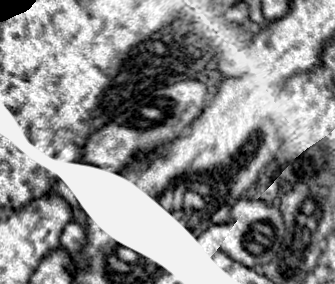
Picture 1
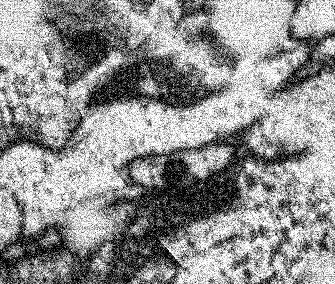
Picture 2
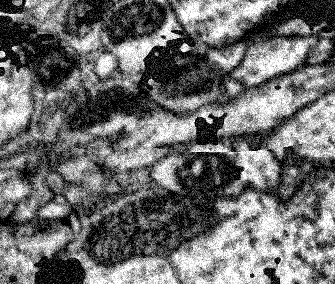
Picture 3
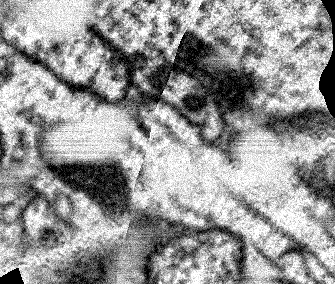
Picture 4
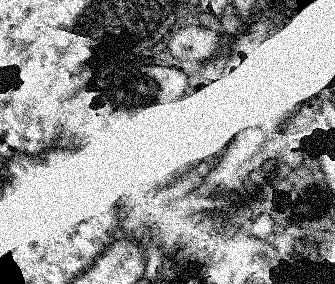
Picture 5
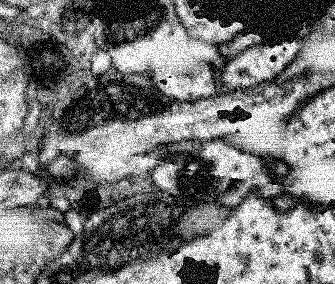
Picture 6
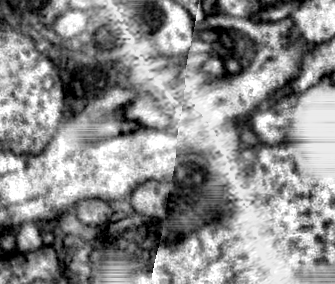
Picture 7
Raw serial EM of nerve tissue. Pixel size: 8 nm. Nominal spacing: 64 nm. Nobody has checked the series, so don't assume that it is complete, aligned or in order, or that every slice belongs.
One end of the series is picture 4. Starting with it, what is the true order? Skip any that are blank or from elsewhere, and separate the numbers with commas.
4, 2, 7, 1, 5, 3, 6

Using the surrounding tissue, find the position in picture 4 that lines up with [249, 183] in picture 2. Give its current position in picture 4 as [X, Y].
[150, 65]

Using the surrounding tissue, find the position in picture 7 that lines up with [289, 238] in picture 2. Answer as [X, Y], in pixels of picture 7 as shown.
[289, 225]

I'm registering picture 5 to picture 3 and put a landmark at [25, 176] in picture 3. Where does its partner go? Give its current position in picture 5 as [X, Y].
[260, 16]

